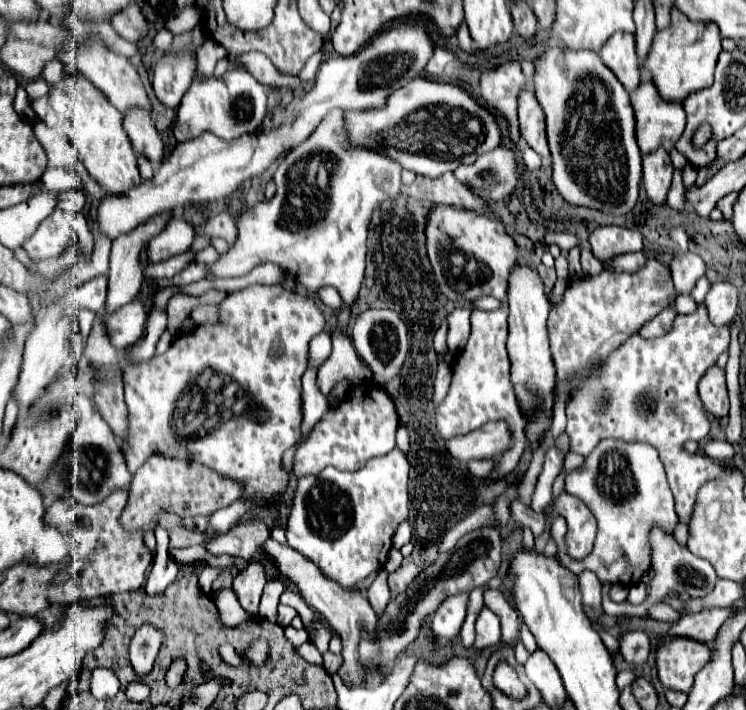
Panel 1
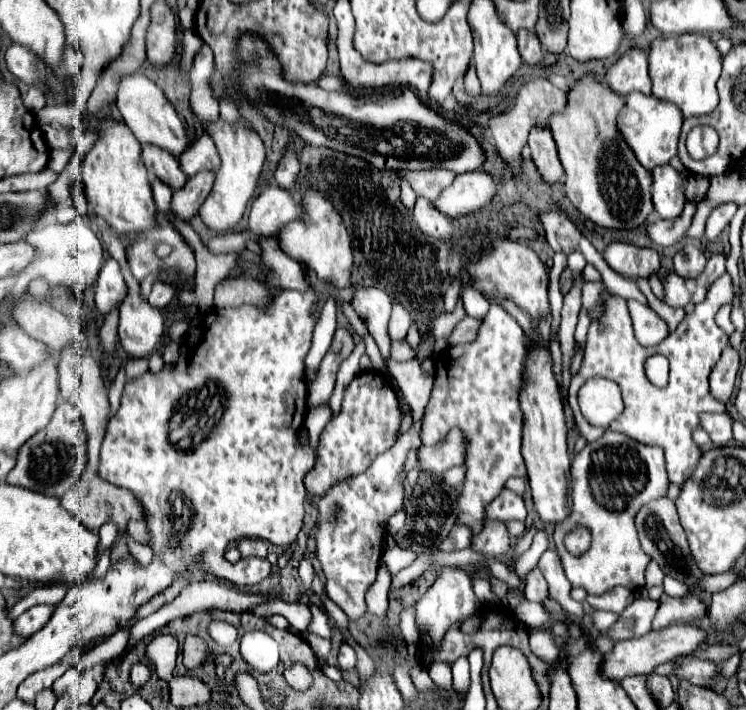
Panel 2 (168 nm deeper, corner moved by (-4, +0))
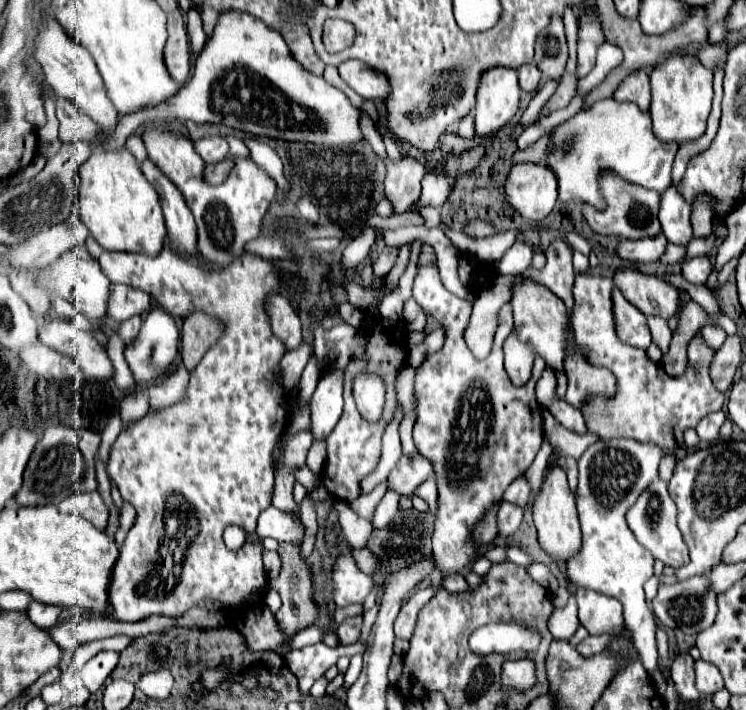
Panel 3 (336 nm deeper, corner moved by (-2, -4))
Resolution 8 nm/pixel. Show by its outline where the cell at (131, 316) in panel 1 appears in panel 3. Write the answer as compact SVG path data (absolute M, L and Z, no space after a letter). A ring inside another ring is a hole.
M153 308L143 320L137 340L131 346L127 346L127 350L125 350L125 360L133 372L133 378L143 386L151 386L155 380L159 380L167 374L167 370L171 368L171 364L175 362L177 356L179 356L177 324L163 308Z

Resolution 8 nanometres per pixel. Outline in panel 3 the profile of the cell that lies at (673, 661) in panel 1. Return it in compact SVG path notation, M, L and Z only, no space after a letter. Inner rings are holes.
M697 660L695 672L697 672L697 690L701 694L715 694L717 690L723 688L723 678L719 674L719 668L713 666L711 662Z

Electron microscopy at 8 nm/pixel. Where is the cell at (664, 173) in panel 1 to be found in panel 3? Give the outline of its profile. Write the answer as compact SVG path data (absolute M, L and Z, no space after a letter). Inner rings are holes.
M671 186L663 196L661 196L661 210L659 210L659 220L663 226L663 236L671 244L687 246L693 238L691 230L691 206L681 198L679 190Z

